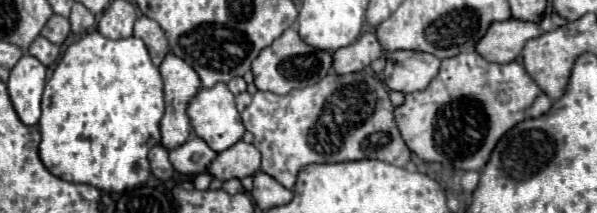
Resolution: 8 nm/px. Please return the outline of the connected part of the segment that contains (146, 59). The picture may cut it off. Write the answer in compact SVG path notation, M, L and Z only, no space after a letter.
M90 32L66 48L42 94L42 116L38 124L42 134L40 158L54 176L66 182L92 184L106 192L122 192L140 186L150 178L148 152L152 146L160 144L158 126L162 116L162 76L152 64L146 44L136 36L112 40L100 32Z

